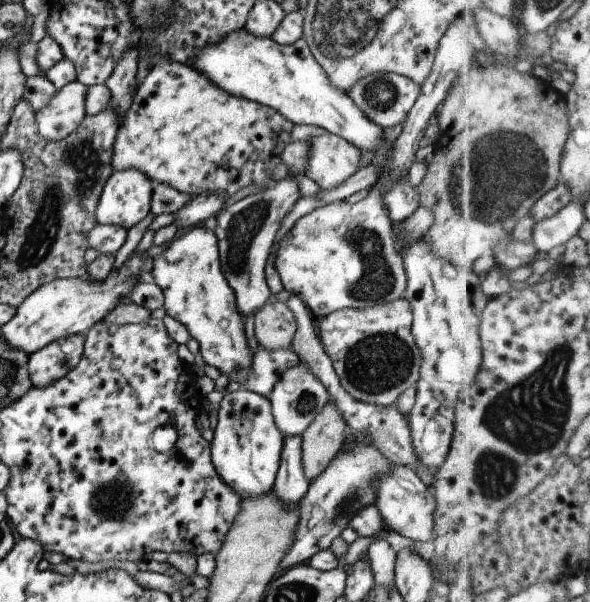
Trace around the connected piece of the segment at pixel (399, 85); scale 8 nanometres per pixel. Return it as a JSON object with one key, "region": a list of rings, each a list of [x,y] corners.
{"region":[[[374,73],[352,86],[348,96],[372,122],[379,124],[383,129],[402,125],[408,113],[412,110],[418,96],[421,85],[411,78],[396,73]]]}

